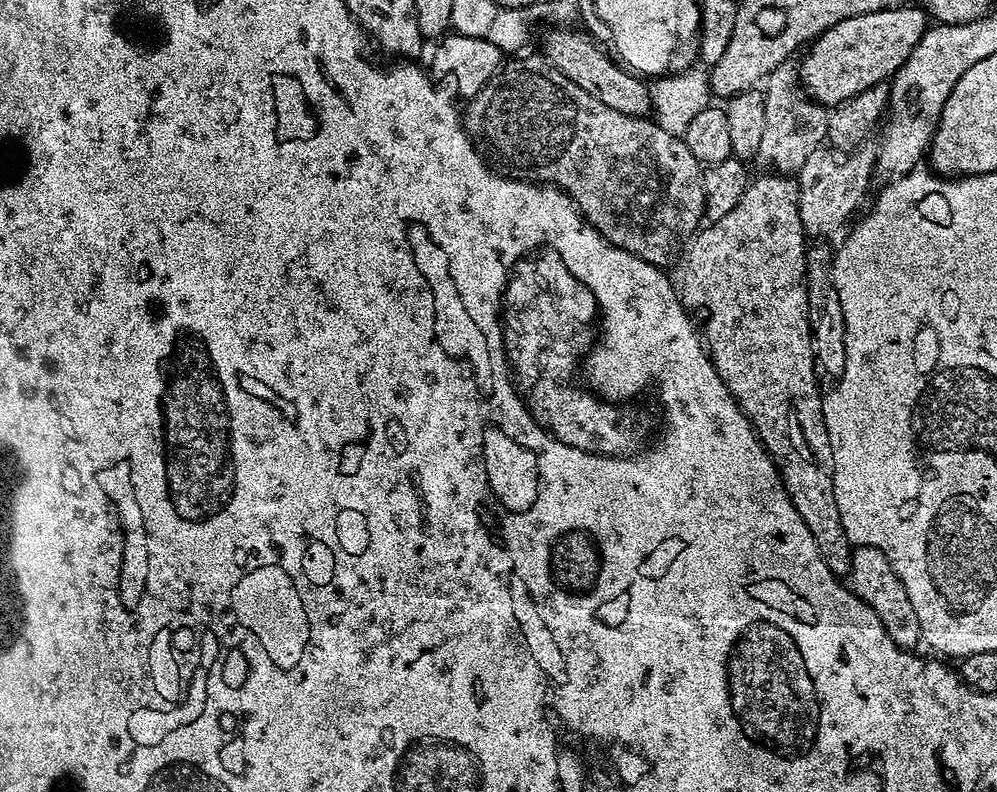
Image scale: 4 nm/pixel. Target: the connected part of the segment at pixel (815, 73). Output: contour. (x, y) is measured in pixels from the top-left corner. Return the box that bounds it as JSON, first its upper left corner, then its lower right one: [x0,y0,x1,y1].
[798,7,930,106]

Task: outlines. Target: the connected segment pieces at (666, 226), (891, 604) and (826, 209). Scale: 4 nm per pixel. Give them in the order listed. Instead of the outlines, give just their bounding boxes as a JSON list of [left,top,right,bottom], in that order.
[[462,55,704,269],[846,546,921,650],[794,142,877,238]]

